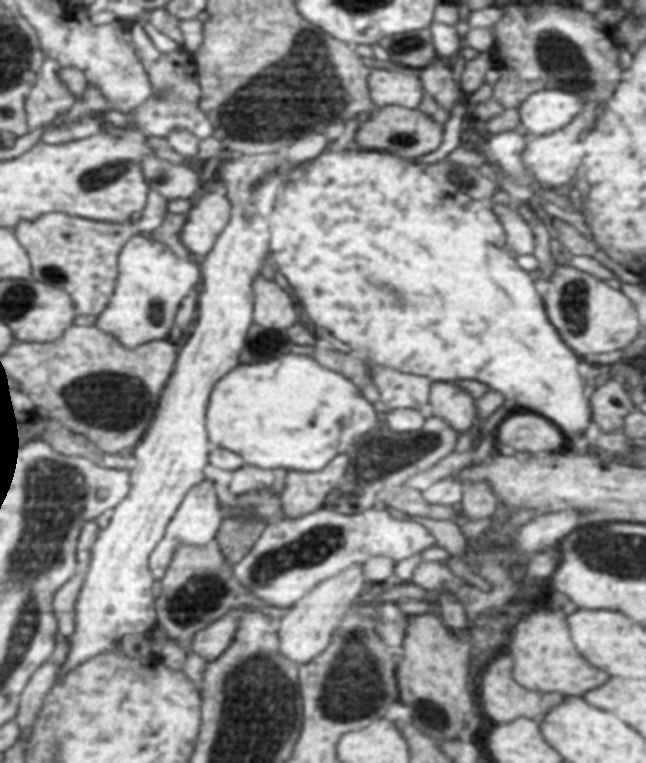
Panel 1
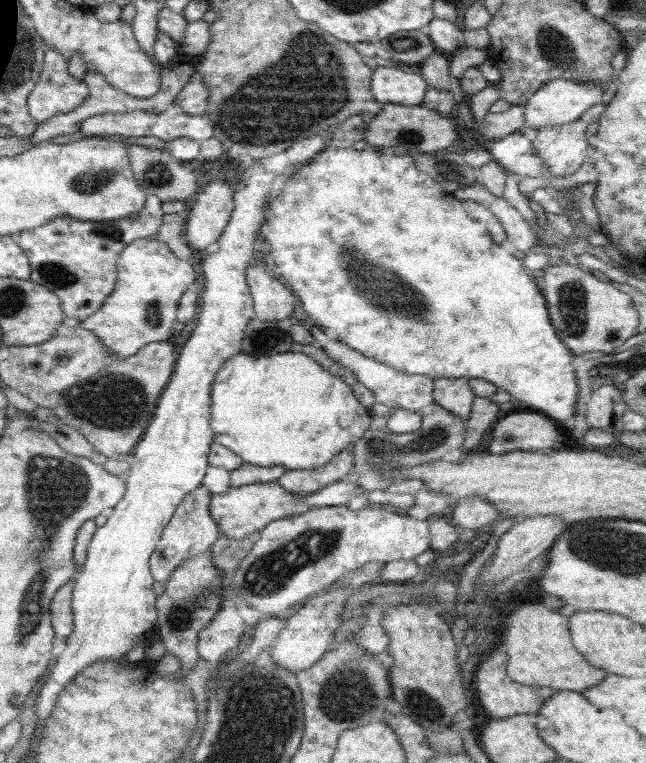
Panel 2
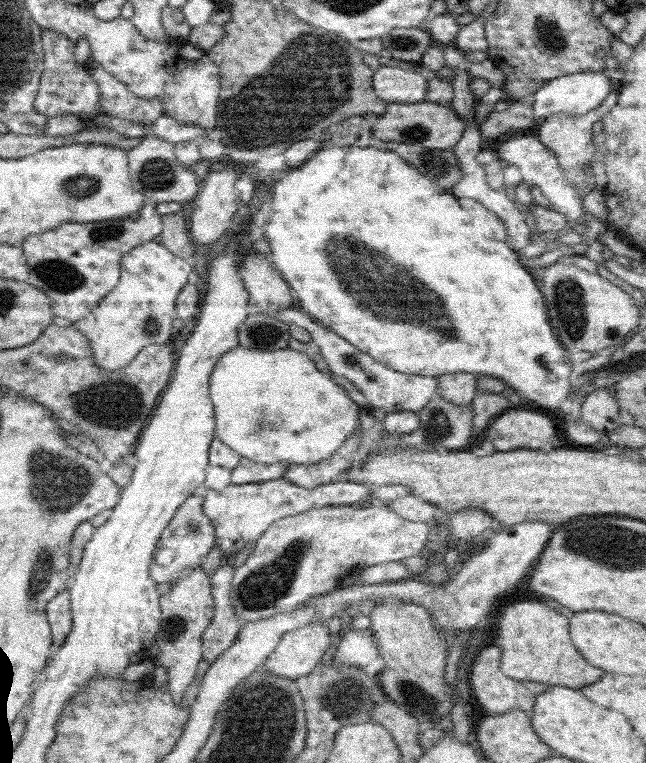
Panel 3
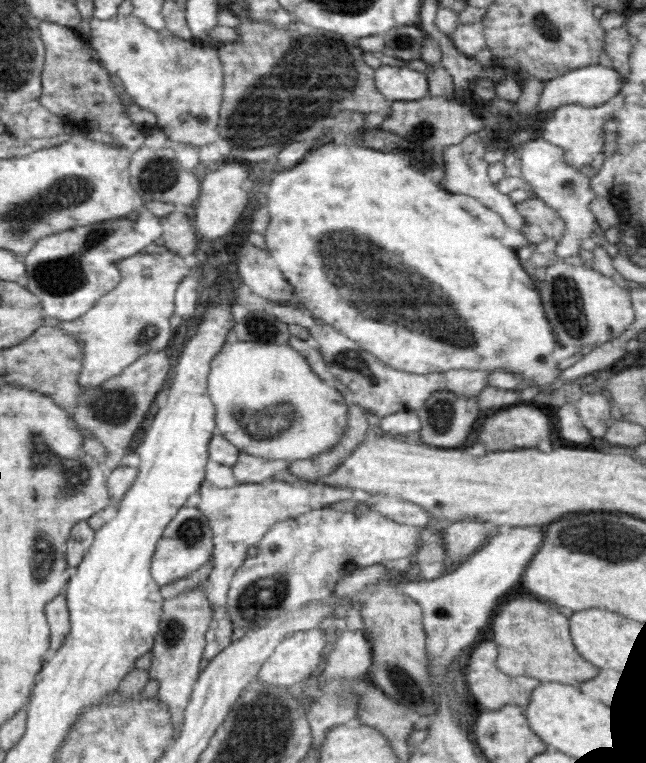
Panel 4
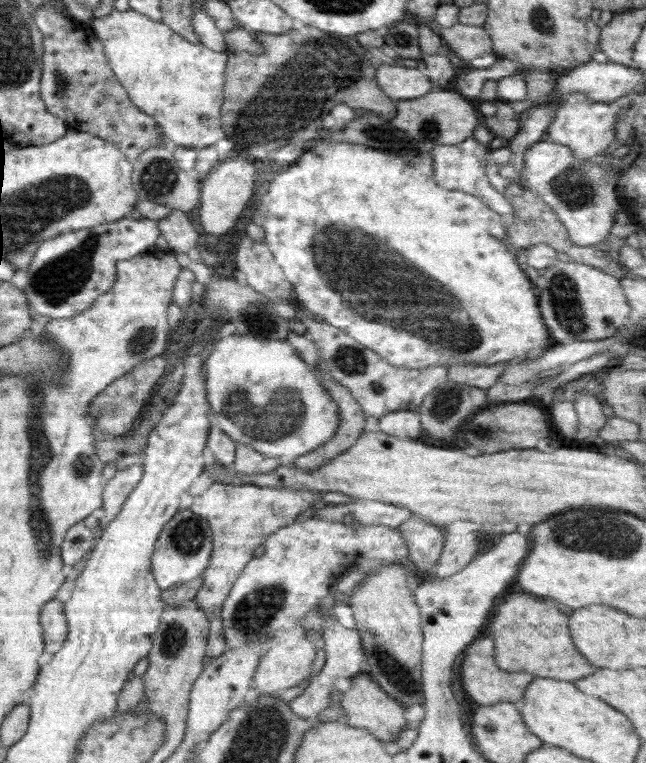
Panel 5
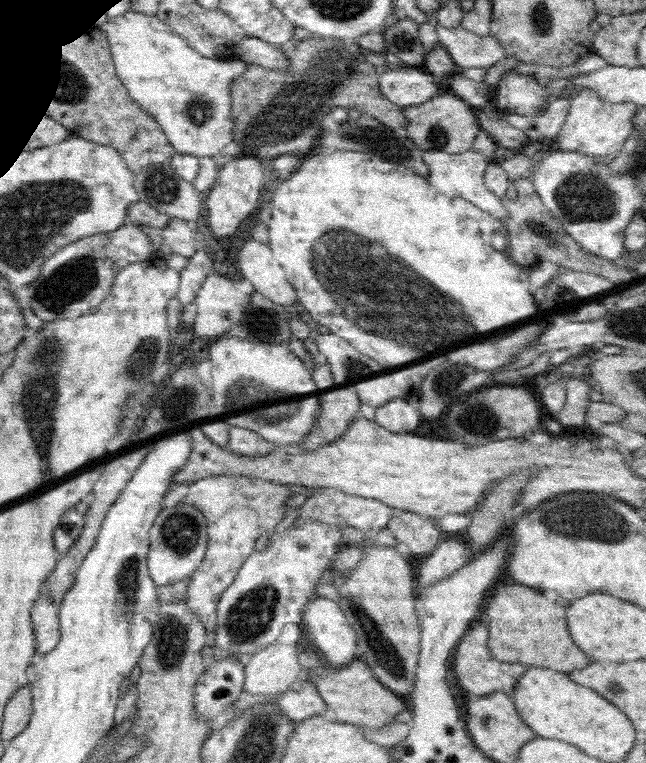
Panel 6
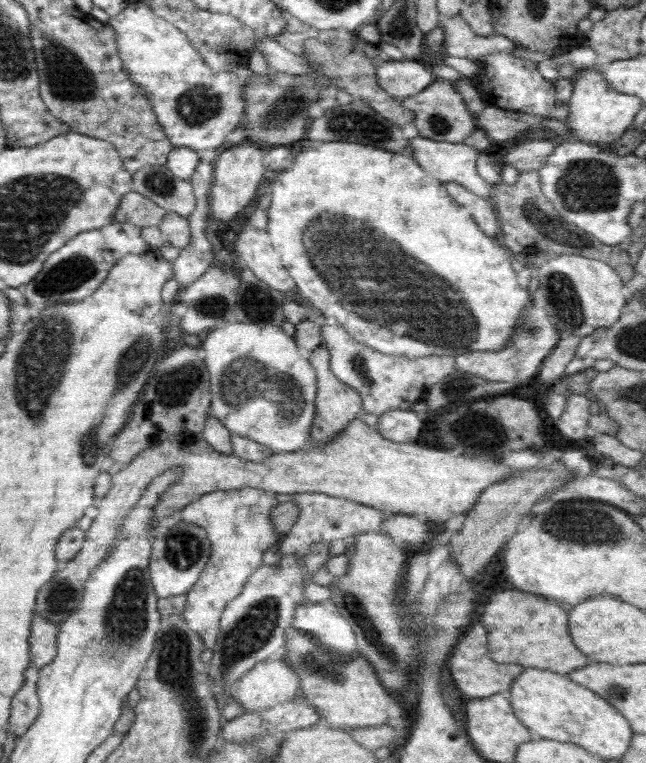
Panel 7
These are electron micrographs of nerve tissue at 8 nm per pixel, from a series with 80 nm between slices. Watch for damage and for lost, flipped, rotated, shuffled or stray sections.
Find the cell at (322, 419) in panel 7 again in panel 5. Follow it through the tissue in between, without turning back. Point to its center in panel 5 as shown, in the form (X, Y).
(352, 417)

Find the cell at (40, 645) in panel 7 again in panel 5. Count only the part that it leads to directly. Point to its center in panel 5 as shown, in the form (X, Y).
(55, 628)

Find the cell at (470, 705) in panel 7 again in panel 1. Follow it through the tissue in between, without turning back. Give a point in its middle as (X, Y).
(518, 746)

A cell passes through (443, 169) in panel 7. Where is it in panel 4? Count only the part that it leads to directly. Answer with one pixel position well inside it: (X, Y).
(467, 172)

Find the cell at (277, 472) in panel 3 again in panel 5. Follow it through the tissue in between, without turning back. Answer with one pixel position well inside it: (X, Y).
(248, 461)

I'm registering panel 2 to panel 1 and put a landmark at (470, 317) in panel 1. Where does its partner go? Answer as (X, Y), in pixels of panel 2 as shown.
(470, 317)

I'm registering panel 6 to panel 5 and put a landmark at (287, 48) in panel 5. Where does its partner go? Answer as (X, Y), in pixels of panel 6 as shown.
(289, 54)

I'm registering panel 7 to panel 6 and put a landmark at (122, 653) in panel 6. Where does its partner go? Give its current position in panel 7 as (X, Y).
(124, 659)

